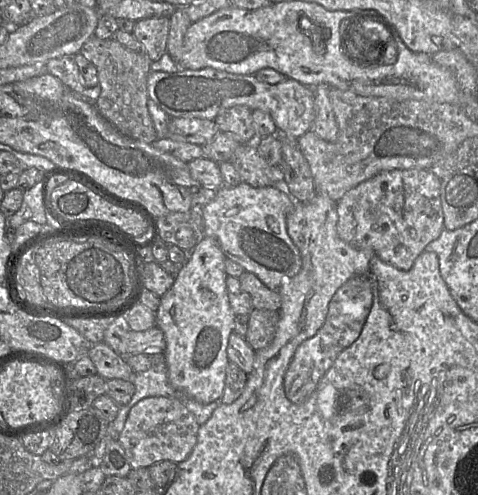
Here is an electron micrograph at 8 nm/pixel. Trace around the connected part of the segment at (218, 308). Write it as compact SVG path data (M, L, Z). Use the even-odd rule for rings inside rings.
M205 236L192 250L190 259L181 267L171 288L160 297L156 326L164 333L164 356L168 380L174 389L181 390L199 403L220 400L225 386L228 365L227 345L234 329L235 314L229 303L225 271L226 256L216 239Z

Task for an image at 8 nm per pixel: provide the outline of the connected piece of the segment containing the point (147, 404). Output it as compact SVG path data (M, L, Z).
M147 397L131 408L117 440L132 469L148 468L164 460L178 464L188 458L196 445L199 427L194 414L179 400Z

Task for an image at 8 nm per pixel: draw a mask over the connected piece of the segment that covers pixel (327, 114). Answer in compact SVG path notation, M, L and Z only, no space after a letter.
M319 84L314 88L316 118L310 131L325 141L333 142L337 138L338 126L329 93L331 87Z

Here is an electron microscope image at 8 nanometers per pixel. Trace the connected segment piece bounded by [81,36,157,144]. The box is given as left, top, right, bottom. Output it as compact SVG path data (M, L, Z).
M92 36L82 47L81 53L91 61L98 72L101 94L95 102L100 115L121 134L147 144L157 140L157 132L148 110L147 79L151 72L151 61L144 53L137 53L116 39L99 39Z

